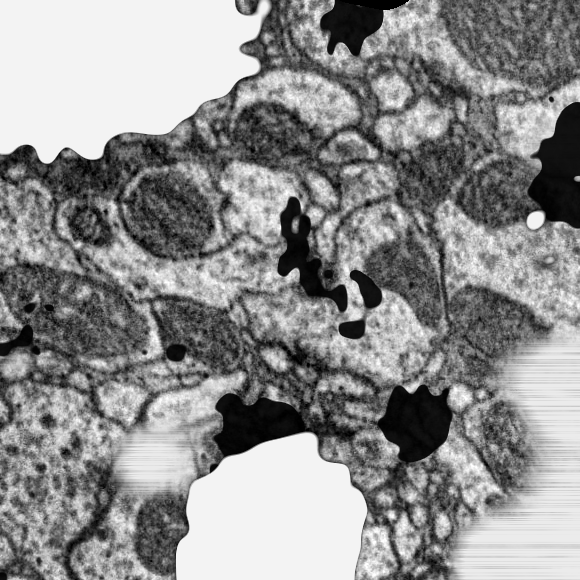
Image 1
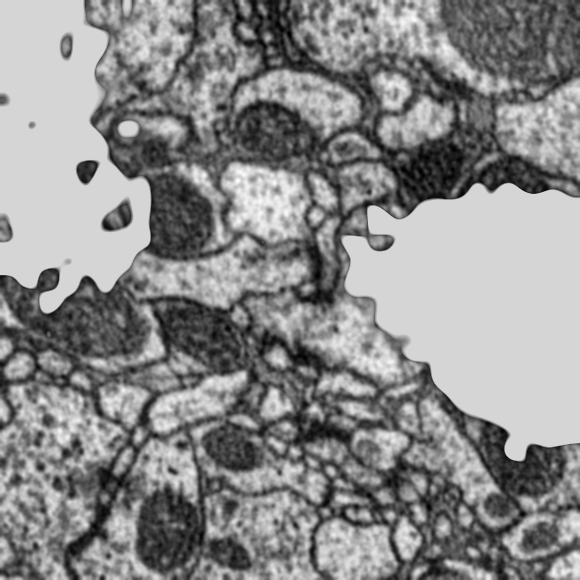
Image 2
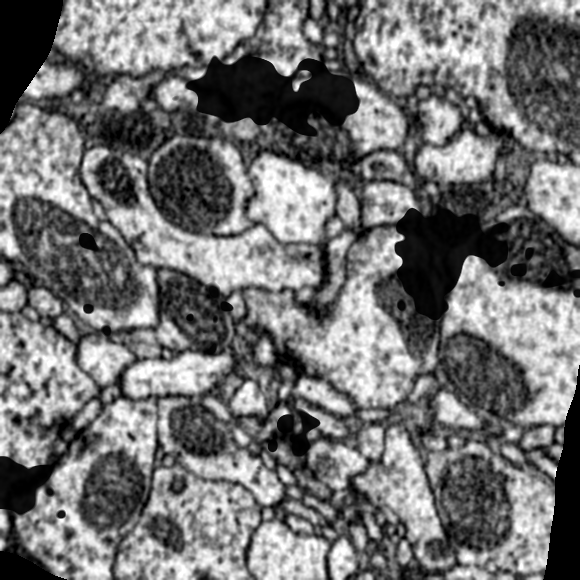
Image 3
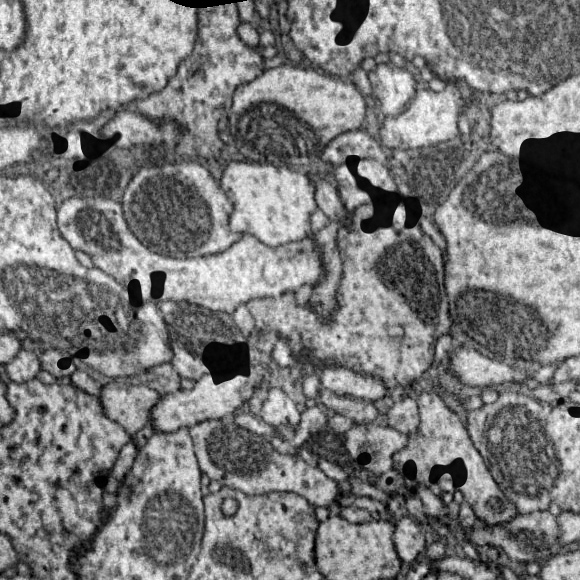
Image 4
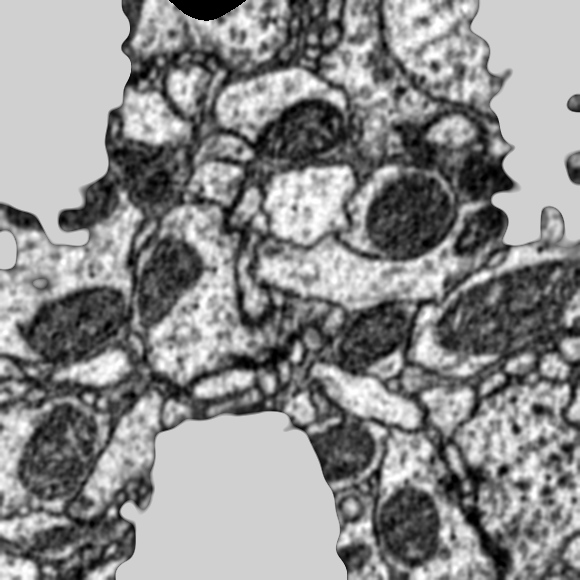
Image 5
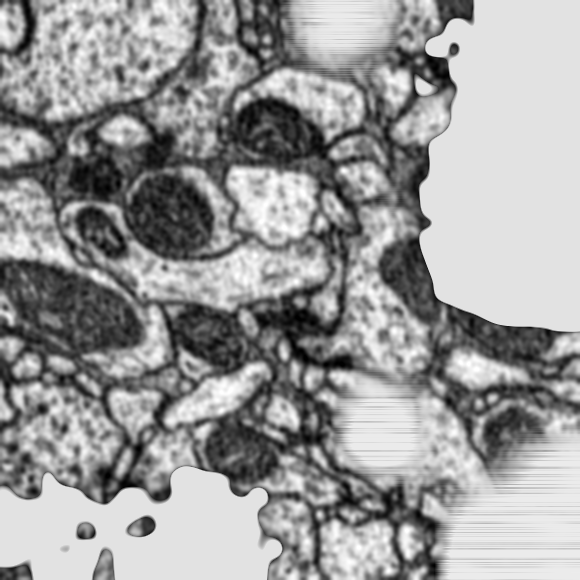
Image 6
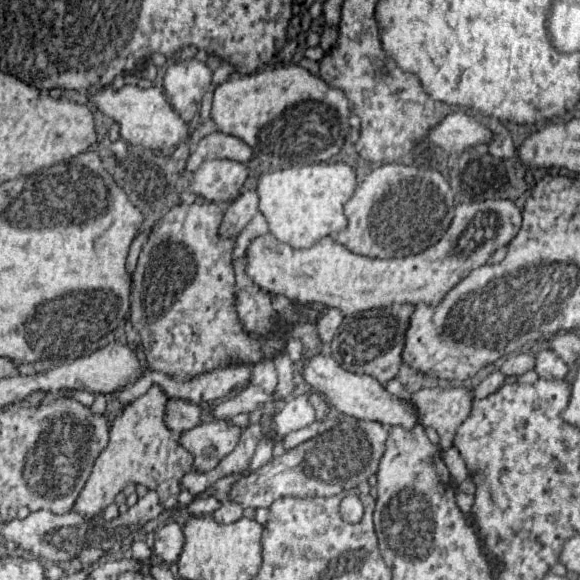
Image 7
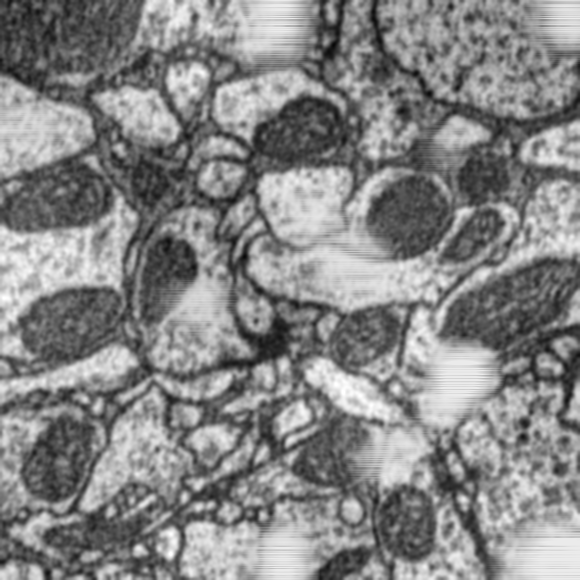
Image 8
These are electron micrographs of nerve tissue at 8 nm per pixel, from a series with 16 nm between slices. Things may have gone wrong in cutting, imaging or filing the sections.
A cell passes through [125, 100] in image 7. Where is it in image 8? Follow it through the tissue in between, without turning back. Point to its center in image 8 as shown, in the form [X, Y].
[144, 119]

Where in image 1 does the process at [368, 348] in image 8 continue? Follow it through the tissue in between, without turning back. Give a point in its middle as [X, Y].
[199, 341]

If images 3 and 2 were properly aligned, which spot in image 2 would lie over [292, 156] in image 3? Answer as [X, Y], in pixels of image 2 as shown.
[259, 160]

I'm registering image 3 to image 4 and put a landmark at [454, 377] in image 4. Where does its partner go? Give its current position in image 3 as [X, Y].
[427, 415]

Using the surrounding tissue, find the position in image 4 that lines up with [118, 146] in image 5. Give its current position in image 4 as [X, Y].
[461, 146]

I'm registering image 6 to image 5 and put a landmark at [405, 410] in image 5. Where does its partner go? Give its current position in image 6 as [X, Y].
[174, 410]

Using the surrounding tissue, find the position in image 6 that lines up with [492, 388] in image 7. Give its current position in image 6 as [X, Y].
[87, 388]

